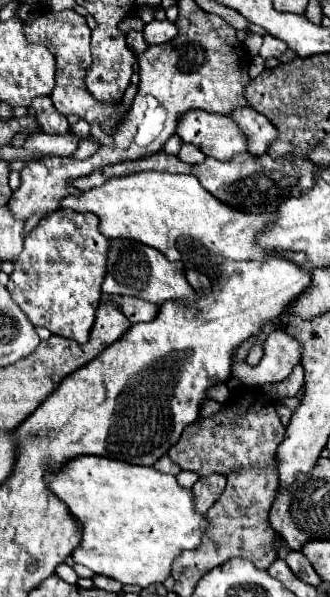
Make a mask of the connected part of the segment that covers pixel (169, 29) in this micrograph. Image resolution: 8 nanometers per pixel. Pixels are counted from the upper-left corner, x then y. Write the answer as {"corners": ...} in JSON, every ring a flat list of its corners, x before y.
{"corners":[[167,19,165,21,151,21,143,29,143,37,149,45,167,43,167,39,173,39,175,35,177,35,177,27]]}

